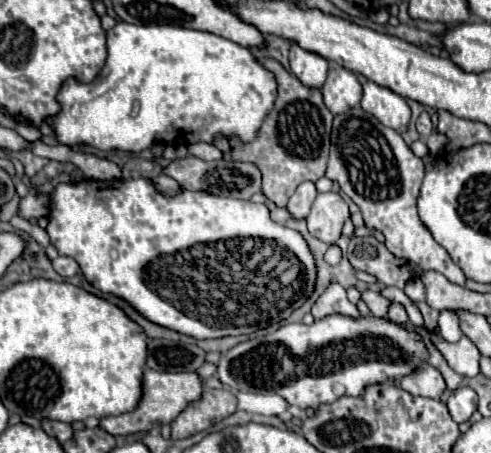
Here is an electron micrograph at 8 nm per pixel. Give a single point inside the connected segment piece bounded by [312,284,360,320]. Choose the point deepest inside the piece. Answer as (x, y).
(333, 301)

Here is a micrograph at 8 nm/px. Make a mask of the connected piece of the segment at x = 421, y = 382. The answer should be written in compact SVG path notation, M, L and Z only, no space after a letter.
M422 364L422 368L418 368L418 372L412 372L410 376L402 376L398 386L402 386L414 396L426 398L440 398L440 394L446 390L442 374L430 364Z

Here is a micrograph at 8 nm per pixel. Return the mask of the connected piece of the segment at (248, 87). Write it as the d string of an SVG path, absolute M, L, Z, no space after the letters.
M116 22L116 26L106 32L106 50L106 64L92 82L68 78L56 96L60 112L50 116L46 122L60 144L88 144L98 150L118 148L142 152L158 142L214 142L216 136L238 136L244 142L252 142L264 116L272 110L276 100L274 76L256 62L248 48L210 32L168 24L144 26Z

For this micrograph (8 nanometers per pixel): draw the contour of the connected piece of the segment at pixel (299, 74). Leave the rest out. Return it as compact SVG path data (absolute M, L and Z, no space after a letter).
M292 44L290 70L308 88L322 88L328 74L328 62L322 56L302 50L298 44Z

